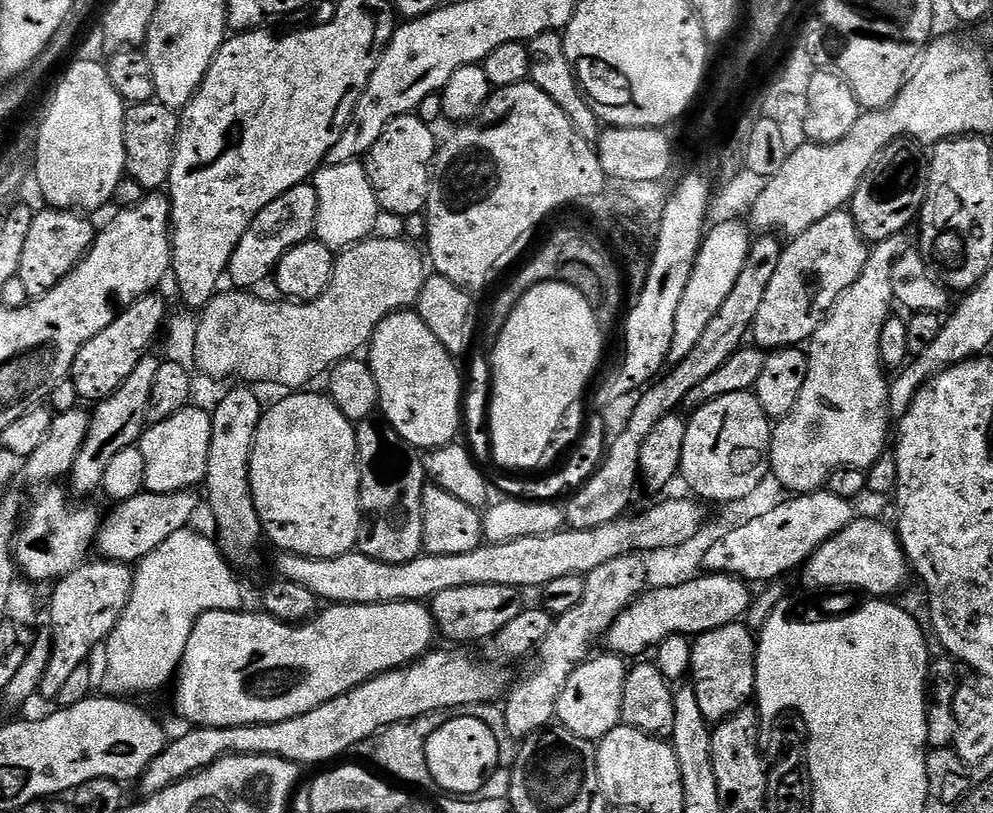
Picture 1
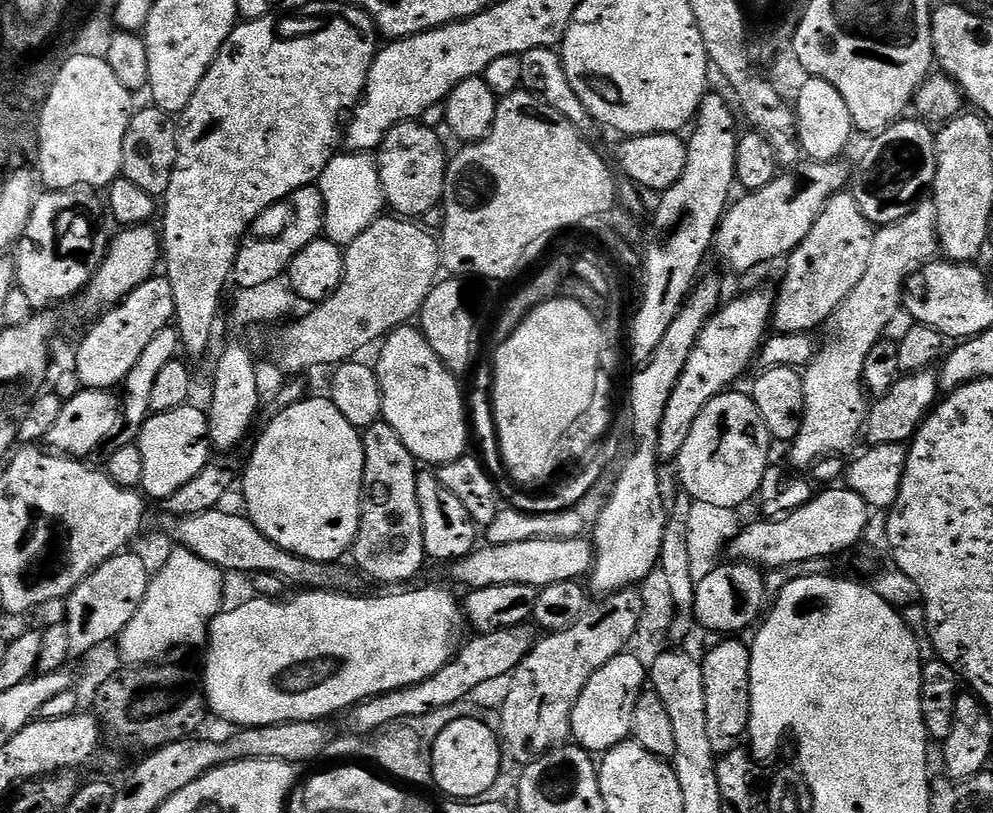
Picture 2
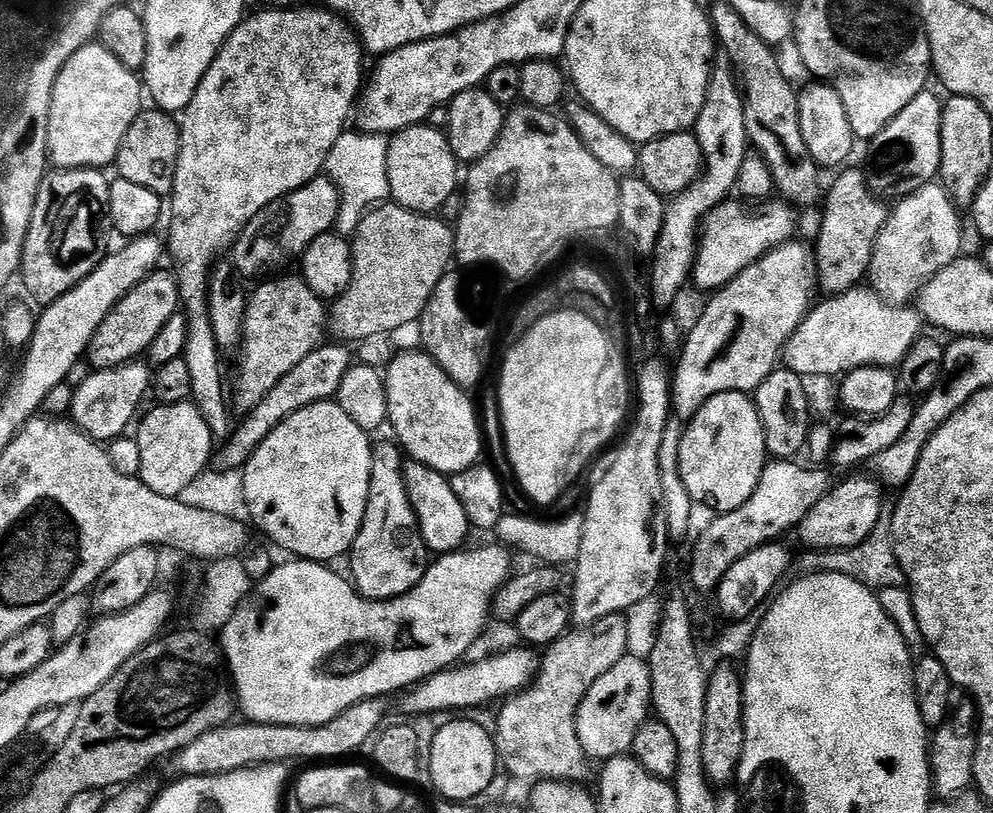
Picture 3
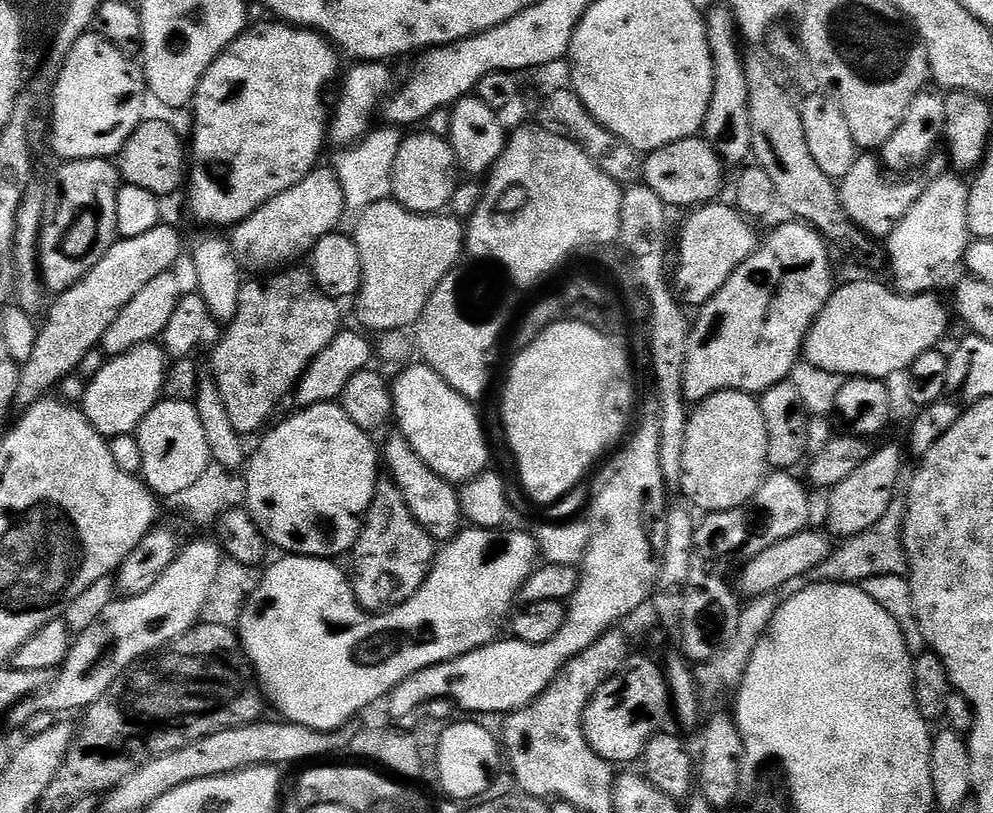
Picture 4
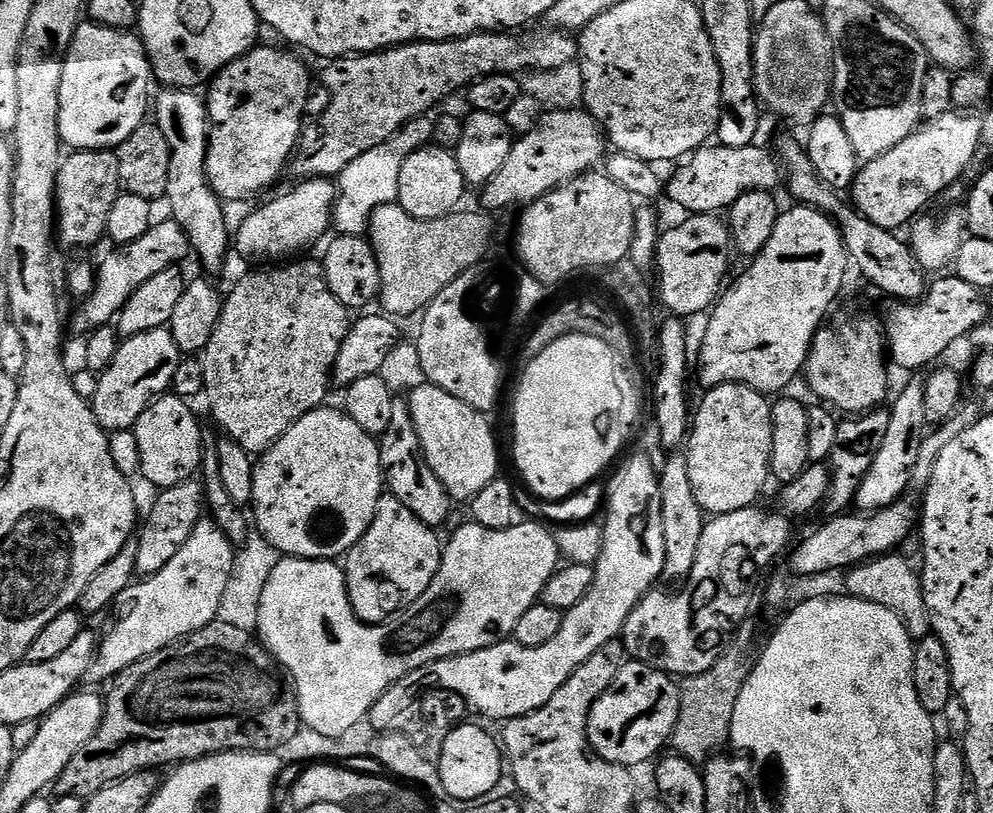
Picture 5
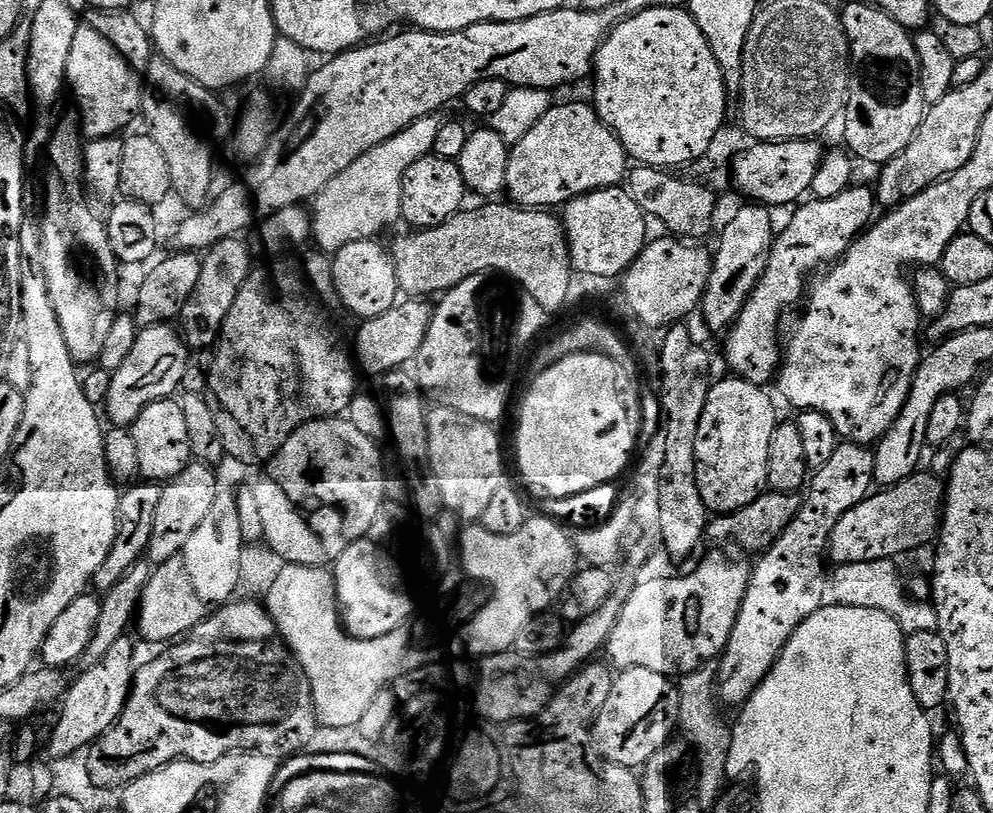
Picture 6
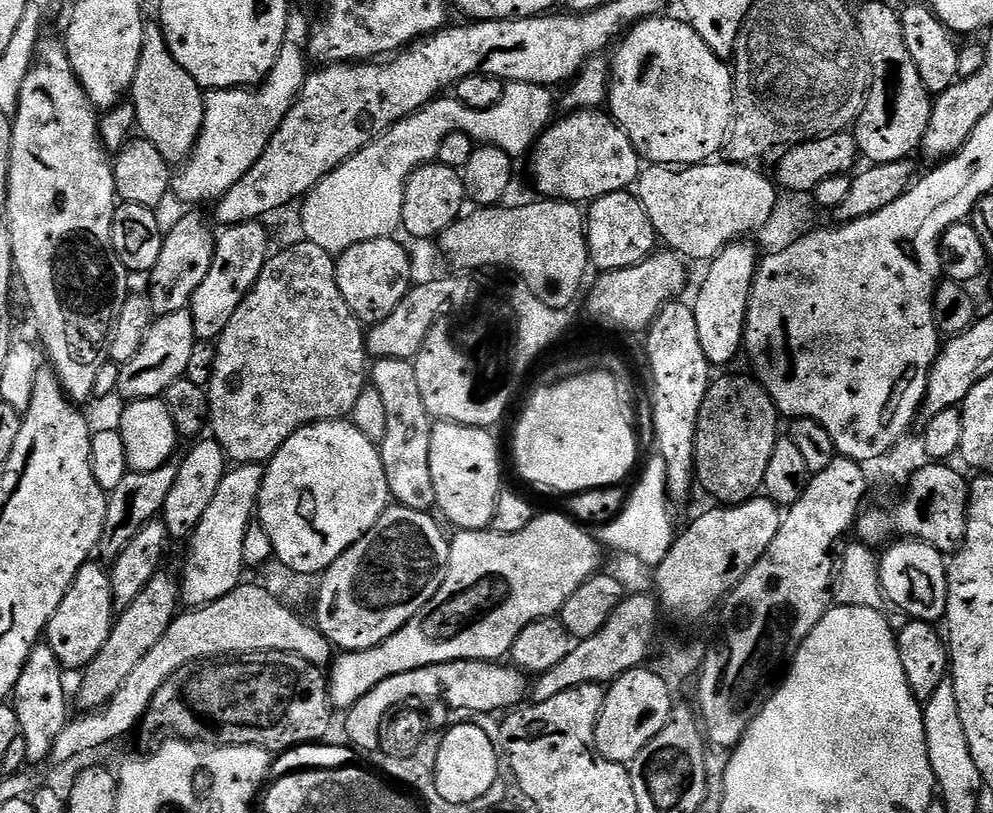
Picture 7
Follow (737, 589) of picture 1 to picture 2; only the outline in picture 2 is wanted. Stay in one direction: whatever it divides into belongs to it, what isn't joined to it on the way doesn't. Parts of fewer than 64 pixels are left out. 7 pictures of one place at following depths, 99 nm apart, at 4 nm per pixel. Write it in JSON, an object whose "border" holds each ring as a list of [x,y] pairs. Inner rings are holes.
{"border":[[[721,563],[706,578],[695,582],[695,623],[701,629],[704,627],[709,628],[712,632],[724,632],[720,634],[744,634],[740,632],[746,631],[748,627],[751,629],[761,619],[762,613],[765,611],[765,573],[755,564],[727,563]]]}

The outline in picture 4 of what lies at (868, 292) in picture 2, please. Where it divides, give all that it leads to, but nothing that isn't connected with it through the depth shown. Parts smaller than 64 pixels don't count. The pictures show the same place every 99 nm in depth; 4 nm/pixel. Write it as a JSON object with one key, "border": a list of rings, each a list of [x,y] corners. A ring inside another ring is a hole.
{"border":[[[956,174],[937,176],[925,187],[924,192],[910,206],[906,218],[894,226],[892,233],[886,237],[888,244],[888,264],[892,267],[892,280],[895,291],[902,296],[922,296],[937,291],[936,287],[957,267],[963,265],[964,256],[968,252],[970,233],[968,230],[968,190],[969,185],[963,184],[961,177]]]}

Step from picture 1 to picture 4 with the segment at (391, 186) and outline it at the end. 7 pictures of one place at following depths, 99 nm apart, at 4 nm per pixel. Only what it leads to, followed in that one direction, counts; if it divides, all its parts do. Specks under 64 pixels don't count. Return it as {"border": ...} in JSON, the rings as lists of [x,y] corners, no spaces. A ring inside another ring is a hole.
{"border":[[[426,130],[416,131],[420,132],[401,139],[398,158],[394,158],[391,199],[421,216],[440,214],[451,205],[458,183],[456,155],[445,137],[435,136]]]}

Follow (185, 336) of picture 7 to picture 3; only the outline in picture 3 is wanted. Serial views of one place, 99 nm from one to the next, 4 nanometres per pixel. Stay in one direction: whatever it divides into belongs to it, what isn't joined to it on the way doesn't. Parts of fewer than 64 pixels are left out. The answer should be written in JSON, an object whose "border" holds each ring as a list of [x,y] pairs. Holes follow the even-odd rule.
{"border":[[[144,362],[124,364],[121,368],[101,368],[93,371],[82,386],[78,386],[74,394],[71,423],[75,424],[85,436],[91,436],[97,442],[111,442],[123,437],[128,427],[133,427],[138,413],[141,411],[140,403],[150,392],[153,373],[149,365]],[[149,371],[149,372],[148,372]],[[140,408],[140,409],[139,409]],[[136,411],[137,416],[136,416]],[[136,416],[136,417],[135,417]],[[132,419],[133,424],[132,424]],[[132,424],[132,425],[131,425]]]}

